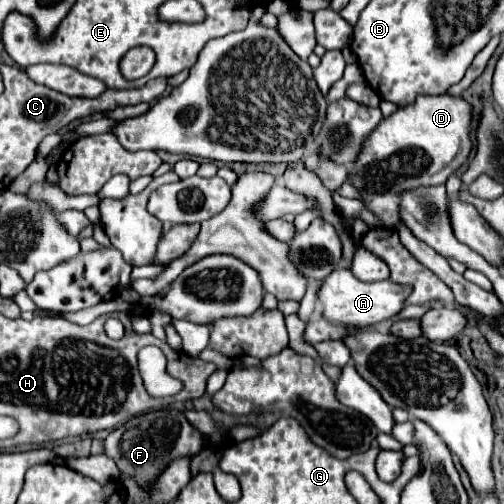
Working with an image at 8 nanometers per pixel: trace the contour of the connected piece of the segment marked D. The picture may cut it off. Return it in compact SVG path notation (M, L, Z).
M451 94L419 96L413 104L399 108L389 118L383 118L379 130L375 130L357 164L349 172L349 180L365 198L367 208L385 222L385 226L399 224L397 204L403 188L435 186L443 184L471 154L473 142L469 136L473 120L473 106Z

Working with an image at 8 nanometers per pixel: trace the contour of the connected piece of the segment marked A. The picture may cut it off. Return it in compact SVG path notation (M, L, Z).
M335 268L335 272L331 272L331 276L323 280L323 286L319 290L319 302L323 304L323 316L329 322L355 326L355 328L367 328L383 320L393 320L403 310L409 294L411 294L411 286L407 284L397 284L393 280L363 282L363 280L357 280L351 274L351 270Z

